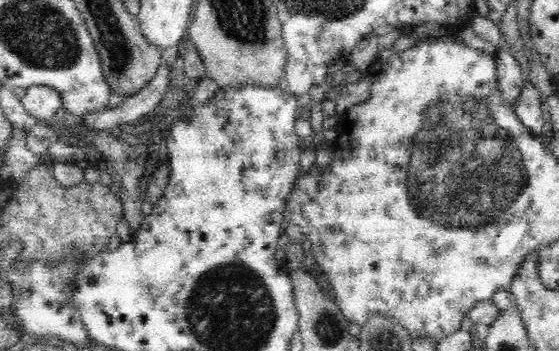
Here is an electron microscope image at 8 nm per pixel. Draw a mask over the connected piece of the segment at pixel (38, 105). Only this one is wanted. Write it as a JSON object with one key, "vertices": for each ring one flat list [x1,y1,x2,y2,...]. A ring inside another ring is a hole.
{"vertices":[[36,86,28,88,21,99,24,112,37,122,50,124,52,117,62,108,60,94,52,88]]}

